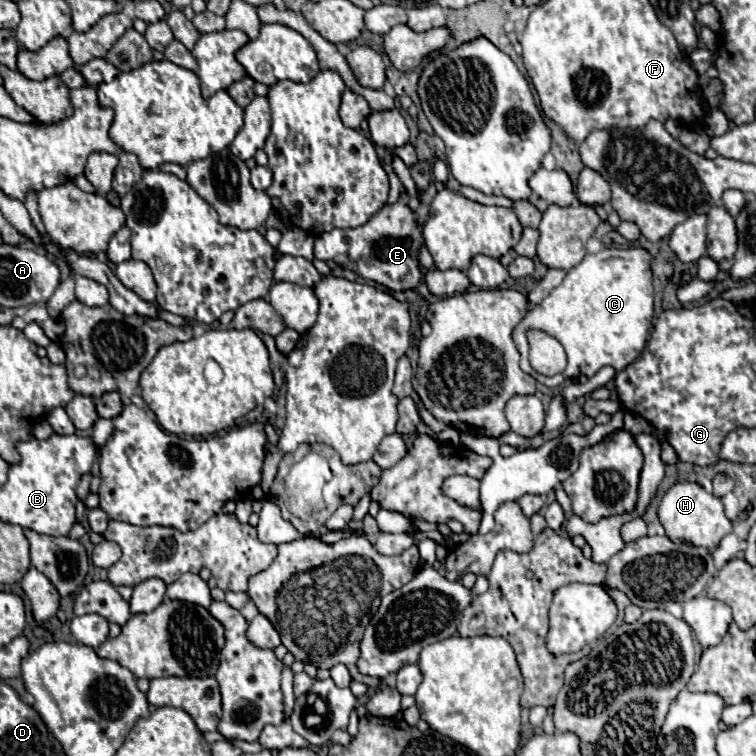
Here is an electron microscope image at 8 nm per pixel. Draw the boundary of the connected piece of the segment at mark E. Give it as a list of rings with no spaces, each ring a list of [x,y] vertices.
[[[407,189],[401,191],[397,203],[383,205],[363,227],[355,229],[333,229],[315,237],[315,257],[331,259],[341,269],[353,271],[361,279],[373,281],[389,291],[411,291],[423,283],[423,273],[419,265],[419,249],[423,241],[423,223],[417,211],[409,207]]]

